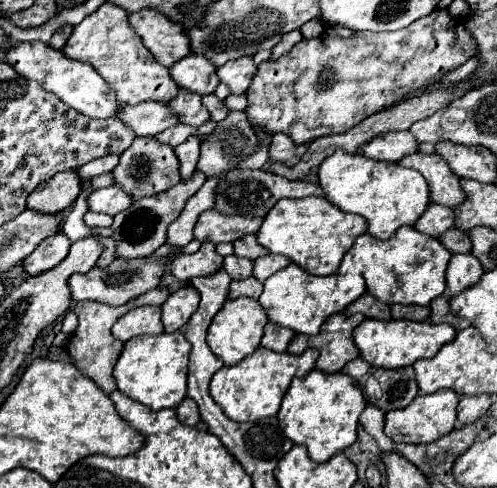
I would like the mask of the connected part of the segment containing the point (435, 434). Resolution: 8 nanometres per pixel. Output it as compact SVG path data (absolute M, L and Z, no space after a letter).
M440 389L434 395L418 395L416 401L412 401L412 405L396 411L392 409L392 413L386 413L384 433L396 443L432 443L454 429L458 401L458 393L450 389Z

